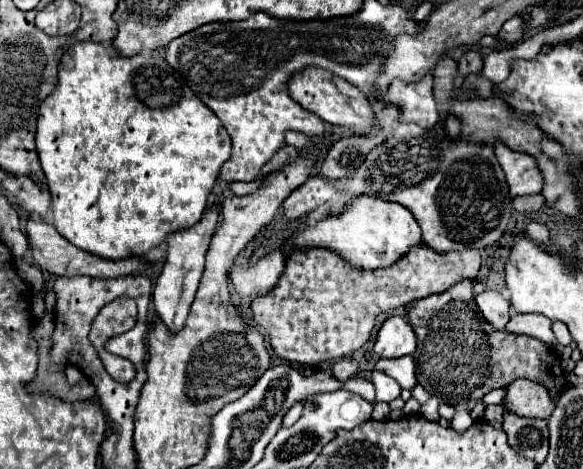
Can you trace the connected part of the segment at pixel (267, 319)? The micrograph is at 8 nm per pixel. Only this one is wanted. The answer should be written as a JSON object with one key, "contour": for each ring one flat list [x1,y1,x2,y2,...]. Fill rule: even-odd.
{"contour":[[425,243,411,247,407,255,403,255,397,263,389,265,387,269,375,269,375,271,357,269,349,265,347,261,343,261,341,257,337,257,335,253,321,249,321,247,299,251,299,249,285,245,283,255,285,255,285,271,281,279,267,295,261,295,251,303,253,321,267,331,271,339,271,347,281,359,295,361,295,363,307,363,307,365,347,357,349,353,357,351,359,347,367,343,375,327,375,317,379,313,383,311,387,313,389,309,395,309,395,307,405,307,411,301,427,297,427,295,443,293,451,285,455,285,459,279,475,277,481,267,481,255,477,249,437,253]]}

